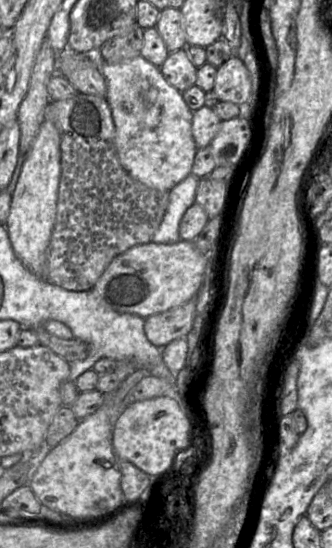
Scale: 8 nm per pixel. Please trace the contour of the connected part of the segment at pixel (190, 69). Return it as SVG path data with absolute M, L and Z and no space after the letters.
M186 48L169 53L160 67L166 82L180 92L195 85L197 69L191 62Z

